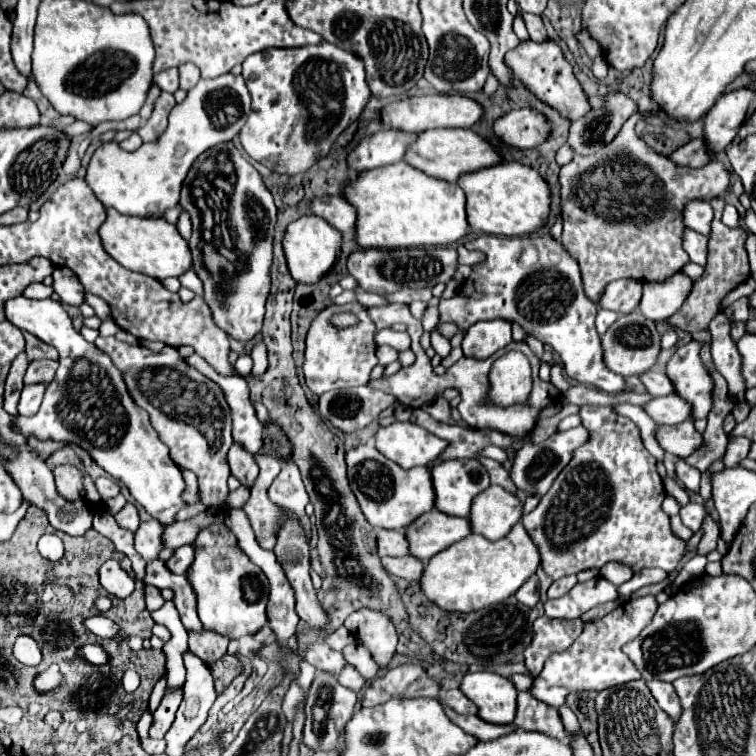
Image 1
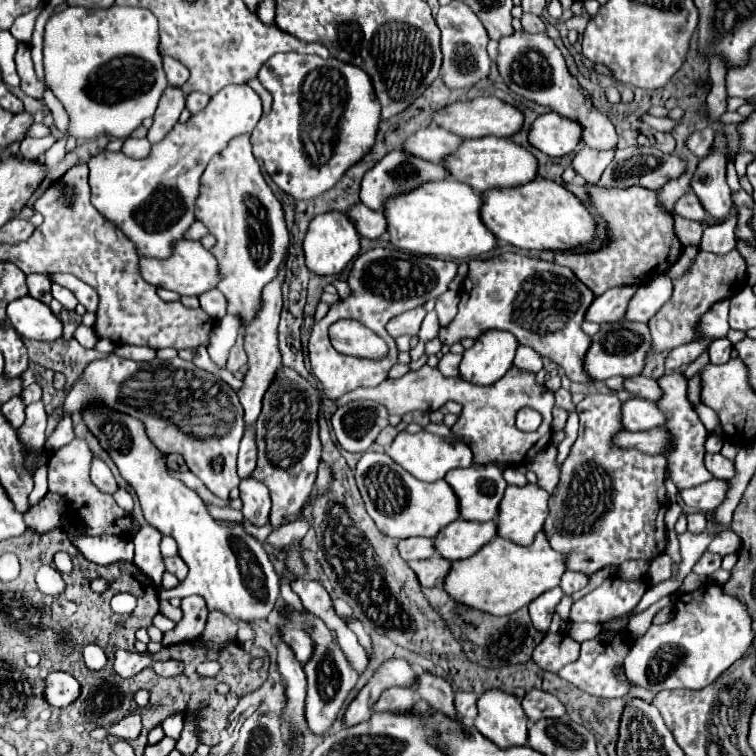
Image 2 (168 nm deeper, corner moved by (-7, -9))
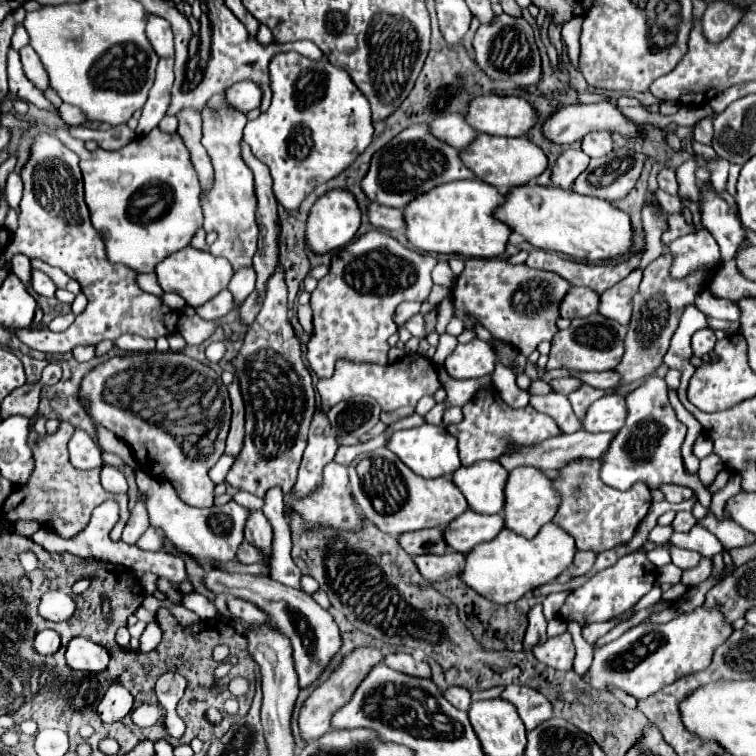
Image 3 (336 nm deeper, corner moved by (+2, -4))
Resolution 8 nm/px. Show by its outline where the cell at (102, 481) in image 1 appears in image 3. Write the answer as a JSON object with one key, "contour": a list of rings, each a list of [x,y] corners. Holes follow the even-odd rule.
{"contour":[[[74,429],[74,435],[70,437],[70,443],[68,443],[68,451],[70,451],[70,459],[72,459],[74,467],[92,469],[92,467],[100,467],[102,465],[98,445],[82,429]]]}

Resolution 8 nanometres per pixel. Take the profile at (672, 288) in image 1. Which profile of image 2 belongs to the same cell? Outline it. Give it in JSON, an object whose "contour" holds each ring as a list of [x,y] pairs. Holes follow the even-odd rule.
{"contour":[[[667,274],[659,276],[657,280],[653,280],[653,284],[637,288],[637,294],[629,304],[629,312],[625,318],[637,322],[649,322],[671,298],[671,294],[673,294],[673,280]]]}

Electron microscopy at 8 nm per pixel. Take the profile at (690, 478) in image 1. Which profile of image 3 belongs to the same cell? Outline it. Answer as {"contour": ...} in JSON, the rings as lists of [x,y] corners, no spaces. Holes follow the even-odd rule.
{"contour":[[[648,377],[644,385],[626,395],[626,421],[600,457],[600,479],[608,487],[620,491],[628,491],[636,483],[644,483],[648,489],[658,489],[664,483],[680,483],[698,491],[698,501],[708,509],[712,495],[702,487],[698,475],[690,475],[682,463],[680,447],[684,443],[684,437],[686,425],[676,419],[676,413],[668,403],[666,381]]]}

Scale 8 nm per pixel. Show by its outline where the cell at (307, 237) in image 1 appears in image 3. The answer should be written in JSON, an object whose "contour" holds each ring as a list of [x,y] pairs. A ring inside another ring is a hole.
{"contour":[[[330,189],[328,193],[324,193],[314,203],[314,207],[310,211],[306,243],[316,253],[328,253],[332,249],[344,247],[354,239],[354,235],[356,235],[356,231],[360,227],[360,217],[362,217],[362,213],[360,213],[358,201],[350,191],[346,191],[346,189]]]}

